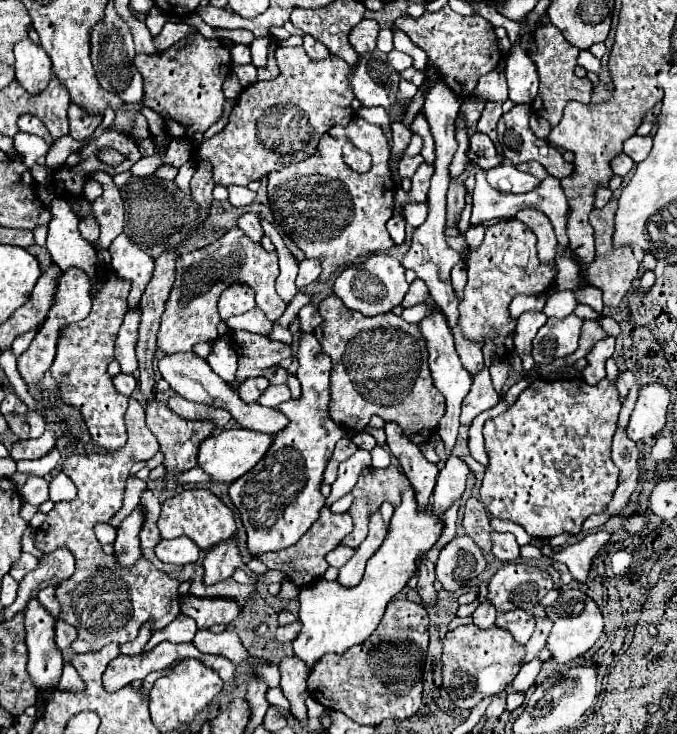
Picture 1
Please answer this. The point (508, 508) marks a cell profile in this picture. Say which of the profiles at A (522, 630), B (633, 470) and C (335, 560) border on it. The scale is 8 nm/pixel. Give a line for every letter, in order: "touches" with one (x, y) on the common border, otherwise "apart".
A: apart
B: touches (616, 467)
C: apart

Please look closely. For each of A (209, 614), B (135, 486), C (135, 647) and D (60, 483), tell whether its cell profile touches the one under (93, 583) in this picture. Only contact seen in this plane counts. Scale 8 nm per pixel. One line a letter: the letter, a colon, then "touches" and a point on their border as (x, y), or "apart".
A: touches (179, 605)
B: touches (122, 500)
C: touches (138, 633)
D: touches (75, 486)

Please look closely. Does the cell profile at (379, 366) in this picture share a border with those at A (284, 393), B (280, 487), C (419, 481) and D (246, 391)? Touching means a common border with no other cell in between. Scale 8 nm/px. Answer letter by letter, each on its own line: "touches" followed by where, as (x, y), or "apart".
A: apart
B: touches (329, 379)
C: touches (404, 433)
D: apart

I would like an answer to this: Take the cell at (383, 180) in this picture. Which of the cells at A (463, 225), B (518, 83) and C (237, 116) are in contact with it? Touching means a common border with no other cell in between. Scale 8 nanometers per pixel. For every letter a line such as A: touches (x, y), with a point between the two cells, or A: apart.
A: apart
B: apart
C: touches (336, 125)

